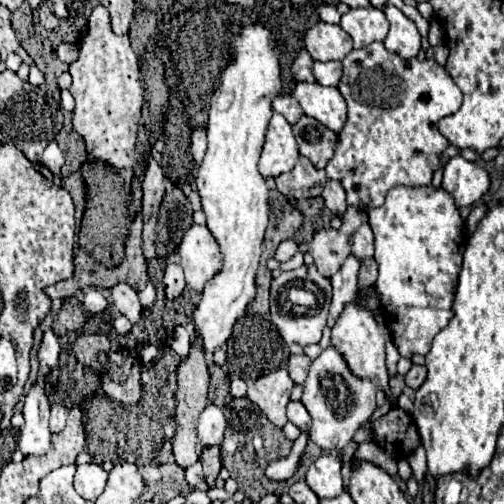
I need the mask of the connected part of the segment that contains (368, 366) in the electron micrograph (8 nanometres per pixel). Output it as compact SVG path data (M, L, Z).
M352 300L350 304L346 304L338 322L332 326L332 346L344 356L344 360L348 362L348 368L360 378L370 378L378 388L384 388L384 390L388 388L386 354L384 354L384 344L388 340L390 340L390 332L386 328L380 328L374 322L374 316L358 300Z

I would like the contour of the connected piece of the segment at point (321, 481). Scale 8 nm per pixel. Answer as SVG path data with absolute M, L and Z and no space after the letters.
M322 454L310 464L306 484L316 492L318 498L334 498L344 492L340 466L340 460L332 454Z

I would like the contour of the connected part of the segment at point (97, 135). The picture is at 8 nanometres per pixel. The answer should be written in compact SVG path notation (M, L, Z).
M110 16L108 28L88 28L80 40L80 56L76 62L70 64L72 86L70 92L76 100L74 108L74 130L84 138L88 154L94 158L110 162L116 170L134 168L136 164L136 132L142 118L142 104L144 104L144 86L138 56L130 46L128 36L116 36L110 30Z

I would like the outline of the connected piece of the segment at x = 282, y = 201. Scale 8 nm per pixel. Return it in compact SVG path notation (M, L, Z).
M274 178L266 180L270 188L270 224L266 230L266 240L280 244L286 238L292 238L296 230L304 224L304 216L288 204L288 200L278 192Z

